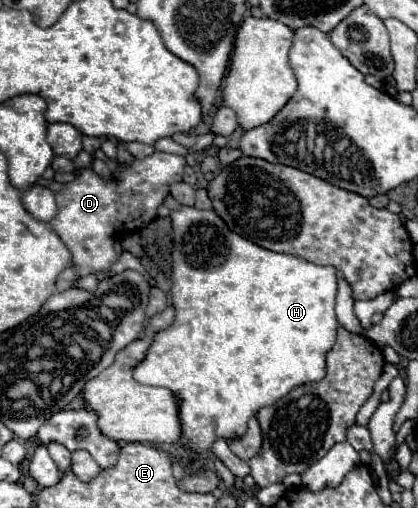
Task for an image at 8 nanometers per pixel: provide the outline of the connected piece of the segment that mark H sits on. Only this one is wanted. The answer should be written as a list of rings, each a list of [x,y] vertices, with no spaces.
[[[182,206],[176,212],[170,212],[172,228],[174,228],[174,252],[172,252],[172,302],[174,302],[174,324],[154,336],[154,342],[144,358],[134,370],[134,380],[140,384],[150,386],[164,386],[168,390],[174,390],[180,398],[180,418],[182,418],[182,436],[190,450],[194,450],[196,458],[192,462],[192,468],[198,470],[204,466],[204,460],[212,448],[212,442],[216,438],[240,438],[246,432],[246,422],[250,416],[254,416],[260,408],[272,406],[276,400],[284,398],[292,388],[318,382],[326,376],[326,354],[332,350],[336,342],[336,292],[338,292],[338,280],[336,280],[336,268],[332,266],[316,266],[304,258],[292,256],[292,254],[278,254],[268,252],[266,248],[260,248],[258,244],[252,244],[250,240],[244,240],[242,236],[236,236],[220,216],[216,216],[214,210],[198,210],[192,206]]]

